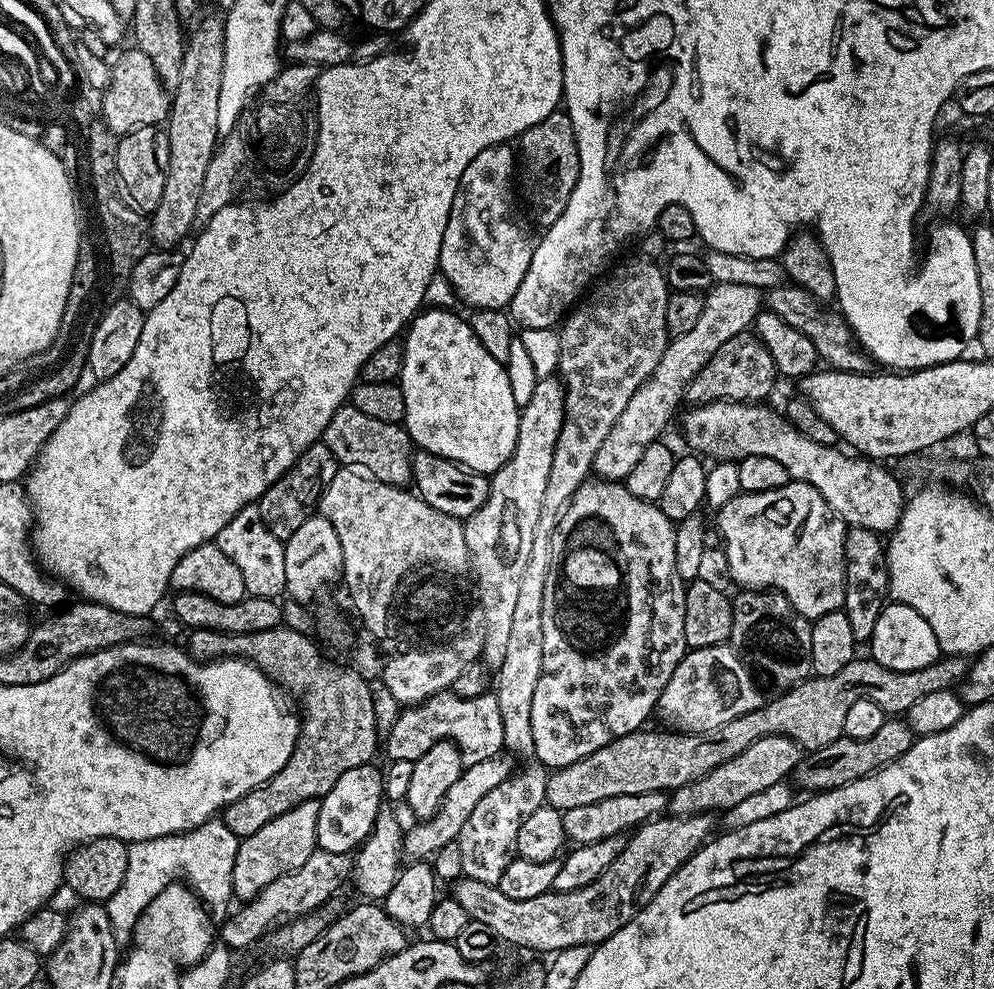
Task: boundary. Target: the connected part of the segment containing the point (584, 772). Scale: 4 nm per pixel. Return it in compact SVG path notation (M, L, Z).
M952 654L935 660L930 666L922 666L922 670L899 672L871 658L857 658L842 666L838 674L803 680L781 691L781 696L769 699L758 710L750 710L742 714L742 718L734 718L734 722L726 722L726 726L709 732L666 736L662 732L641 730L626 734L570 766L555 769L546 782L544 802L563 813L574 810L574 806L602 802L602 798L614 798L618 794L671 794L678 786L686 786L710 774L714 766L738 758L746 746L767 736L790 738L805 753L811 754L844 736L846 710L850 710L853 702L878 702L886 713L907 714L918 698L926 698L926 694L934 694L934 690L959 685L968 675L969 663L969 657Z

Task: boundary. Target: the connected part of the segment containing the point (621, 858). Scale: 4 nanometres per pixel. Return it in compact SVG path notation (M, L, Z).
M664 814L648 821L647 824L640 825L628 836L628 844L622 850L622 854L618 854L618 858L614 858L614 862L610 862L610 866L606 866L606 870L602 870L602 874L598 874L598 878L594 878L594 882L590 882L590 886L582 886L578 890L543 892L538 894L538 898L519 900L502 894L502 890L497 885L461 878L451 885L451 895L466 910L469 920L486 922L486 926L491 926L494 934L499 936L505 945L517 944L520 948L533 948L536 952L548 952L547 954L561 952L570 946L582 946L583 944L595 946L606 938L618 934L618 930L622 930L622 926L626 926L626 922L630 922L636 917L641 905L651 900L654 894L658 894L658 890L662 890L664 883L696 851L704 847L706 841L713 835L712 819L713 817L708 814L702 816Z

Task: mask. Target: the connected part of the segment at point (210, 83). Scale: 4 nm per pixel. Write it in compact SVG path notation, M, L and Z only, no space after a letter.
M219 15L203 16L195 21L197 24L187 33L182 78L178 78L178 86L170 96L170 111L166 121L170 146L166 190L162 190L162 202L158 202L158 206L150 213L152 243L156 246L179 245L176 243L188 231L193 231L196 224L195 211L198 198L202 196L207 167L222 136L218 130L218 93L222 90L224 21Z

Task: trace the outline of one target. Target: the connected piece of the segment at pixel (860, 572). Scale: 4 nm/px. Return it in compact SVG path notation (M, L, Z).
M849 527L844 537L844 607L850 618L850 630L854 630L857 645L869 643L874 634L874 622L884 609L888 594L888 567L884 557L886 544L877 533L865 528Z

